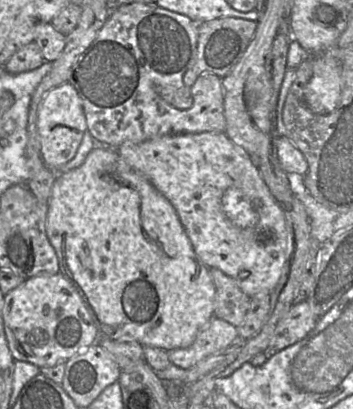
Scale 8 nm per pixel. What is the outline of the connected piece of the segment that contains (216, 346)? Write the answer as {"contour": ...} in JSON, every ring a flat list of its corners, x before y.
{"contour":[[214,317,189,347,167,351,168,357,170,362,177,367,190,369,204,358,228,348,238,338,237,327]]}

